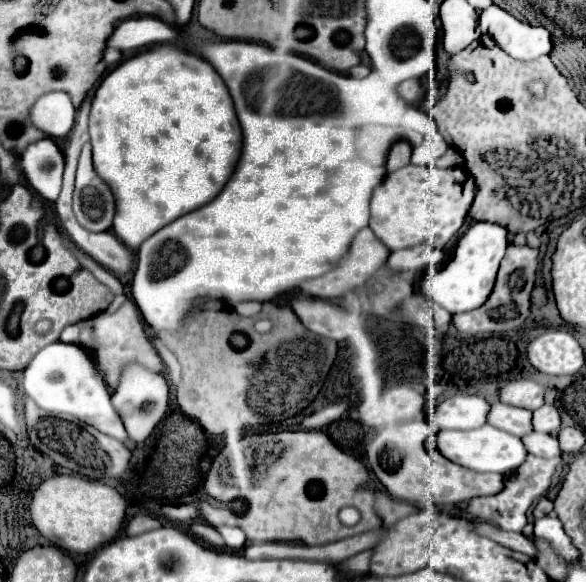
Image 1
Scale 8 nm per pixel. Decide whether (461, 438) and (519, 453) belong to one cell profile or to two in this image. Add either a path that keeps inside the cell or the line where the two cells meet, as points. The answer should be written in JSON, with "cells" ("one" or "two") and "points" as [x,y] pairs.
{"cells":"one","points":[[474,461],[516,458]]}

